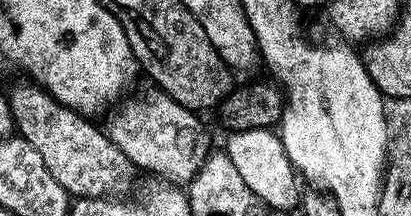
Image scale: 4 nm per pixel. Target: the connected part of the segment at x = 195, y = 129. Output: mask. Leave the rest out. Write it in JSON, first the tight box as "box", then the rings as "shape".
{"box":[106,88,210,184],"shape":[[[151,88],[145,92],[141,98],[132,98],[121,101],[119,103],[116,115],[109,120],[106,125],[106,133],[114,144],[118,144],[118,148],[129,160],[132,161],[133,167],[149,170],[152,176],[159,179],[167,180],[173,184],[188,184],[196,173],[200,170],[200,166],[204,163],[204,159],[210,153],[208,147],[208,134],[204,131],[204,126],[199,122],[197,111],[188,110],[182,104],[178,104],[169,94],[164,93],[159,88]]]}

